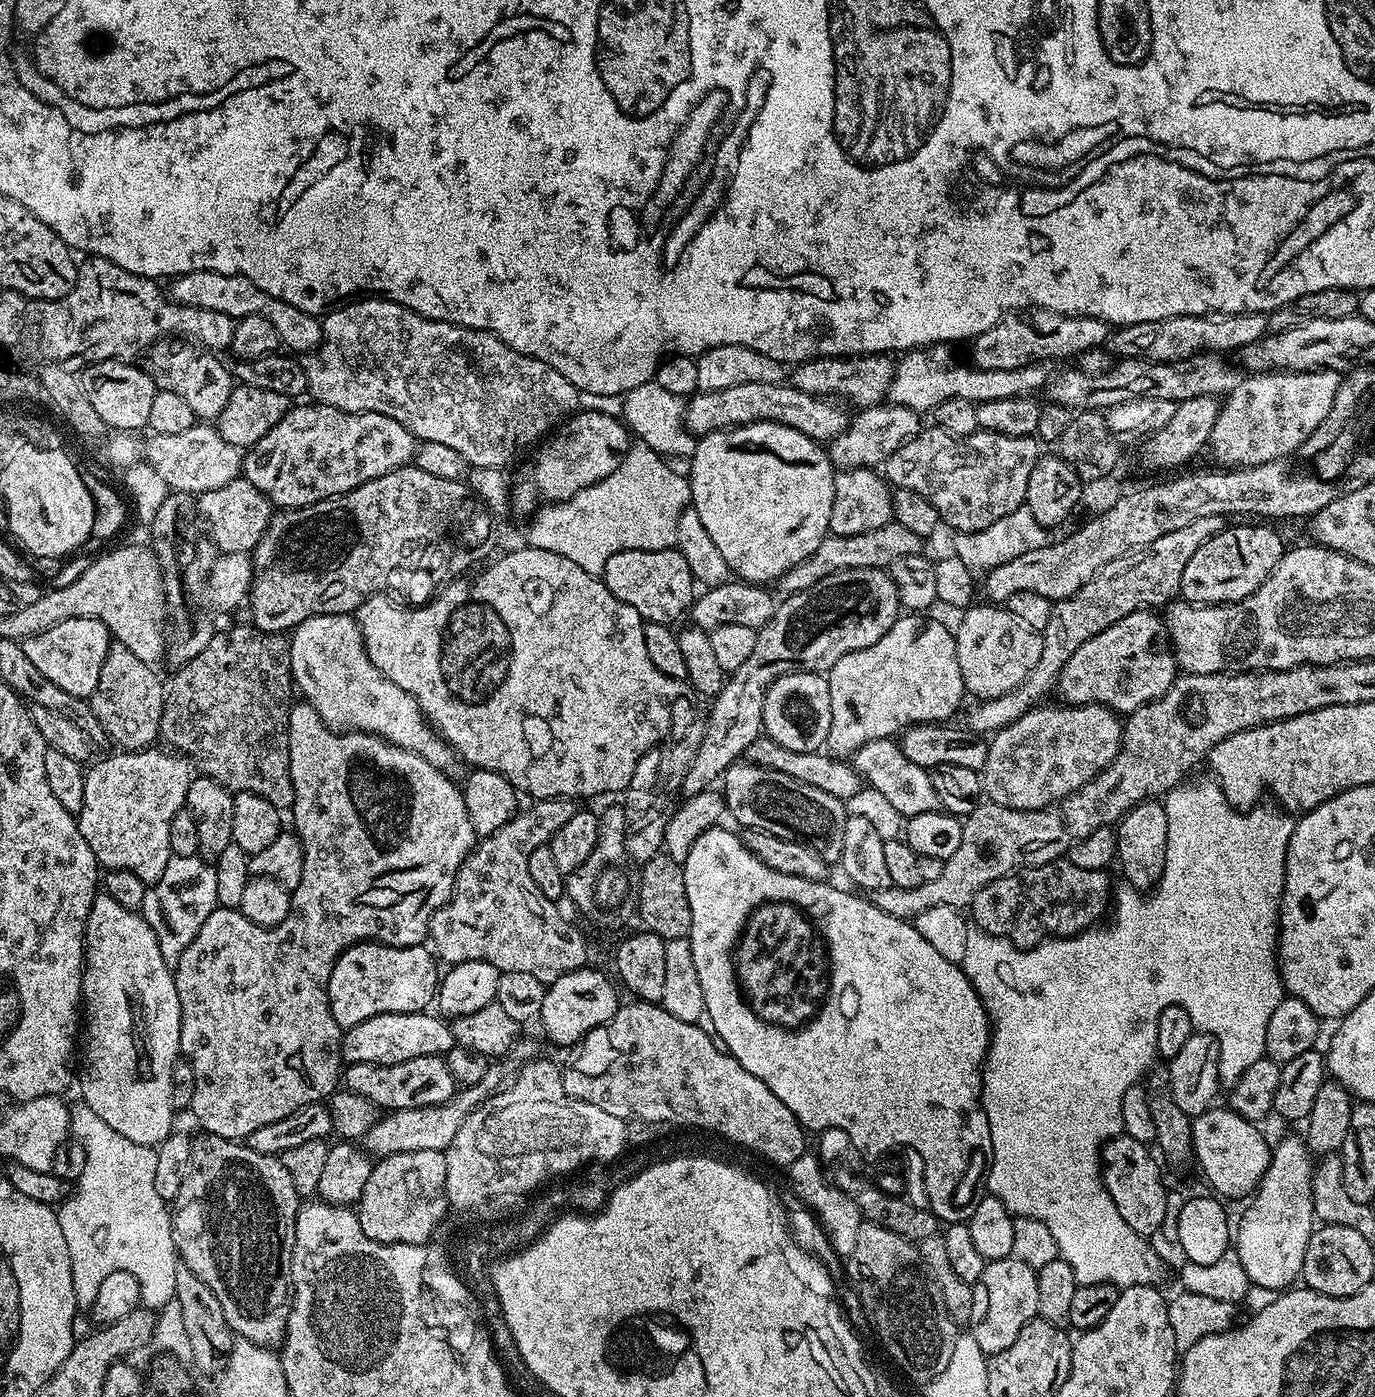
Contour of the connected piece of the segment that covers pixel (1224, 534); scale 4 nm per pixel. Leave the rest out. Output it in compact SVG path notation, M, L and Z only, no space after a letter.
M1248 522L1252 524L1240 524L1237 528L1226 526L1218 534L1214 534L1186 562L1186 570L1182 570L1179 595L1190 604L1233 604L1258 590L1262 582L1278 566L1278 562L1284 557L1286 544L1280 541L1280 536L1272 527L1264 522Z

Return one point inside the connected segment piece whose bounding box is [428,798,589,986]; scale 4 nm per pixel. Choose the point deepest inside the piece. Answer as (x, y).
(496, 914)

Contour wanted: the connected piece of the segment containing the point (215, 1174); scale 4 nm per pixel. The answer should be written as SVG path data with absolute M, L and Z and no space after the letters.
M200 1134L200 1137L195 1137L190 1146L190 1167L186 1169L186 1179L182 1182L182 1190L178 1190L174 1201L174 1215L172 1218L172 1233L174 1234L174 1242L176 1243L176 1250L179 1259L182 1261L183 1267L194 1270L194 1274L198 1274L198 1278L202 1278L202 1282L206 1282L206 1286L210 1286L210 1290L214 1290L214 1298L218 1298L218 1302L222 1302L222 1310L226 1314L226 1322L231 1326L233 1333L241 1340L248 1340L259 1347L269 1349L279 1349L284 1343L284 1335L286 1334L286 1326L288 1325L288 1315L290 1314L291 1299L292 1299L292 1251L294 1250L294 1238L296 1237L296 1216L300 1212L300 1205L302 1203L302 1195L295 1188L294 1179L291 1177L290 1171L286 1170L280 1161L279 1156L267 1156L266 1154L258 1154L254 1149L245 1146L243 1143L235 1140L227 1140L221 1136L209 1136L207 1134Z

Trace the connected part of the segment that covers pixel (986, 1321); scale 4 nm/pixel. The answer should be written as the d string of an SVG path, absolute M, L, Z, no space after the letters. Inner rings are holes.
M1013 1258L987 1261L982 1270L982 1278L978 1278L978 1282L972 1285L972 1293L974 1294L974 1303L970 1309L970 1322L966 1326L966 1332L967 1335L974 1338L974 1342L978 1342L985 1357L990 1358L994 1354L1006 1350L1006 1346L1012 1345L1014 1338L1018 1338L1018 1334L1022 1334L1022 1326L1037 1319L1038 1278L1036 1270L1022 1261Z

